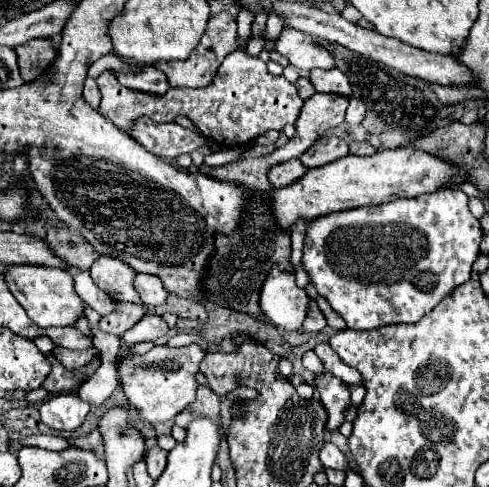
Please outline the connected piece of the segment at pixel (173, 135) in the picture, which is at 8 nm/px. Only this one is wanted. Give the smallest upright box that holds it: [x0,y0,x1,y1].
[126,117,206,159]

